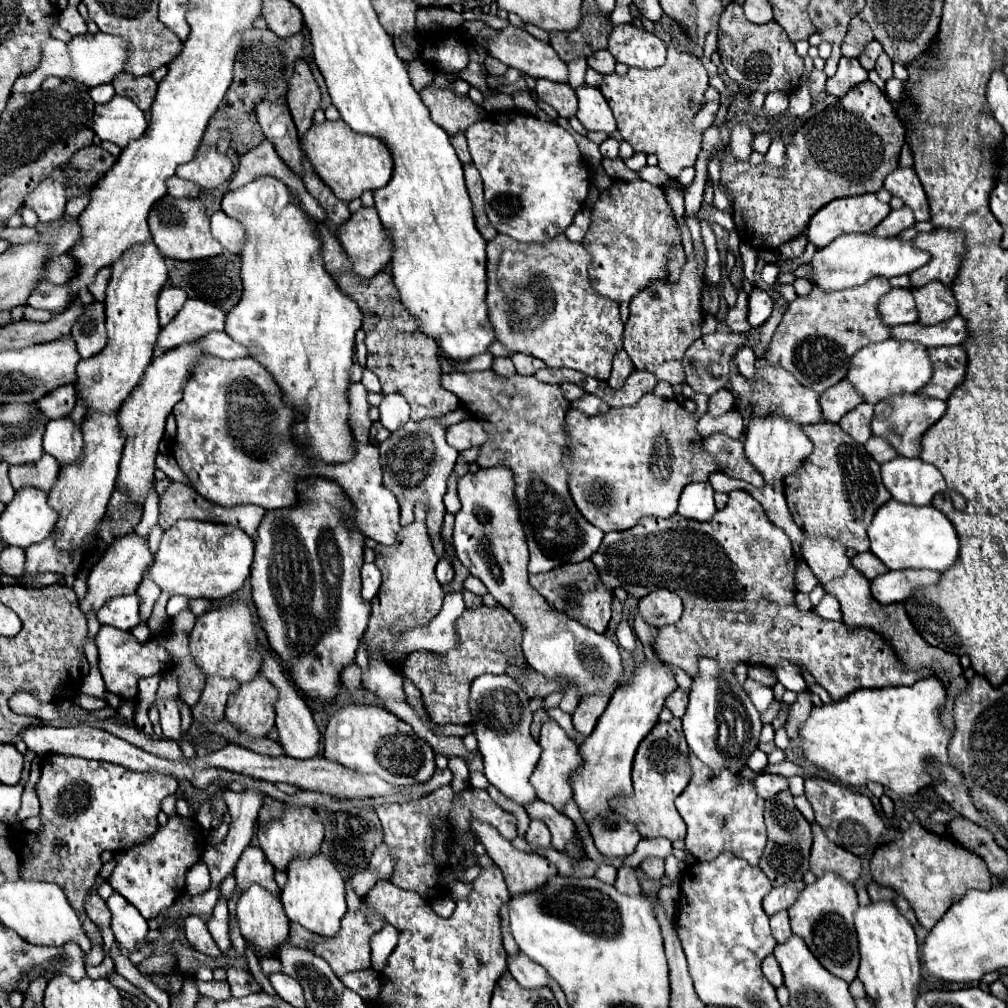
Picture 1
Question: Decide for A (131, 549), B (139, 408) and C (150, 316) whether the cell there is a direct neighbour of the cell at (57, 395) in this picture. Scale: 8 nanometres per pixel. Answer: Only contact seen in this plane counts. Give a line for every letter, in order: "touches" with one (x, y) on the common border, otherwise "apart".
A: apart
B: apart
C: touches (75, 391)

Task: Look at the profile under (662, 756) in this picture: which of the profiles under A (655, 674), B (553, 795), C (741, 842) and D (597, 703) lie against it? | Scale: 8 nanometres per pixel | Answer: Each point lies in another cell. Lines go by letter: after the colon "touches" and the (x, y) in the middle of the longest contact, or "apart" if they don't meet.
A: touches (632, 763)
B: apart
C: touches (681, 793)
D: apart

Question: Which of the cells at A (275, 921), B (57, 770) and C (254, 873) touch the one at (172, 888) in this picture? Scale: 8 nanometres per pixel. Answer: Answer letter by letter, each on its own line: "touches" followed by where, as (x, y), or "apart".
A: apart
B: touches (138, 843)
C: apart

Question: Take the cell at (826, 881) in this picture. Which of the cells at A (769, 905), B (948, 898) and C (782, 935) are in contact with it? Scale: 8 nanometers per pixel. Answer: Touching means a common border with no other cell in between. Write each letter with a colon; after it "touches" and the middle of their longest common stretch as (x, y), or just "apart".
A: touches (797, 898)
B: apart
C: touches (789, 923)

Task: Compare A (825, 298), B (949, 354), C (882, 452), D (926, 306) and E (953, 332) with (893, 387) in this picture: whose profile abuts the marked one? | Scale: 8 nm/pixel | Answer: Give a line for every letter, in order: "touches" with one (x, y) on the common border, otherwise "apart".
A: touches (859, 350)
B: touches (931, 372)
C: apart
D: apart
E: touches (909, 340)

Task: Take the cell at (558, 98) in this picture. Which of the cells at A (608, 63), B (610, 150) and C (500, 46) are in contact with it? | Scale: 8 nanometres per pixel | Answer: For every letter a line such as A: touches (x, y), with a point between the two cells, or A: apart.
A: apart
B: apart
C: touches (551, 80)

